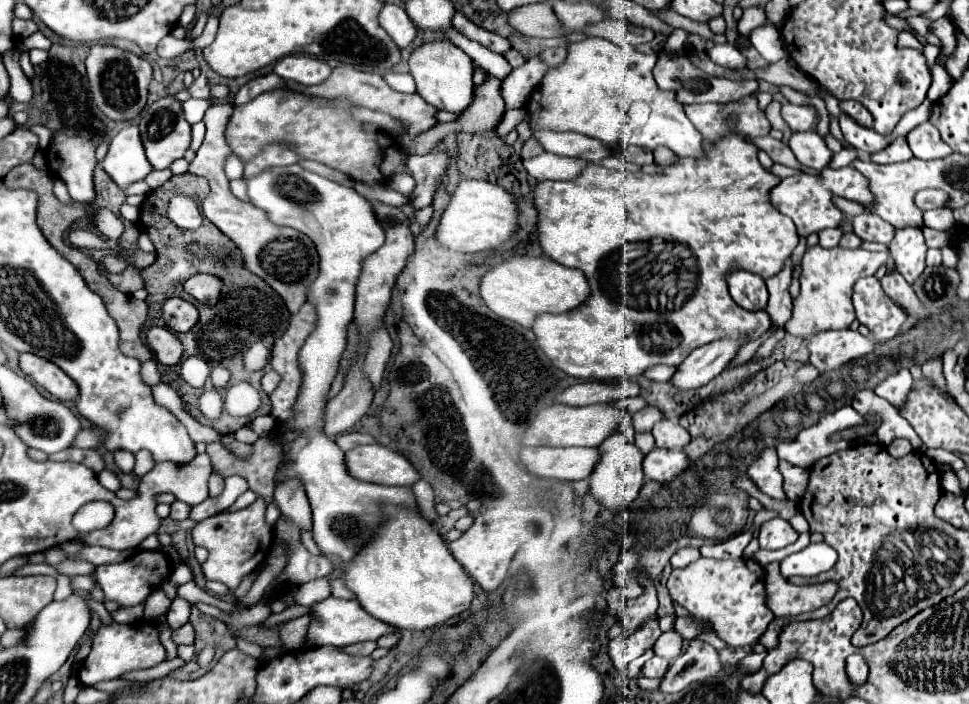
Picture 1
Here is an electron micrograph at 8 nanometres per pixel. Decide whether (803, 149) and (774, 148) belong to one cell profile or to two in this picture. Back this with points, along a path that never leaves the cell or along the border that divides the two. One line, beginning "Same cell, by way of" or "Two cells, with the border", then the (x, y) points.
Two cells, with the border (787, 145), (802, 166), (813, 168), (820, 172)

